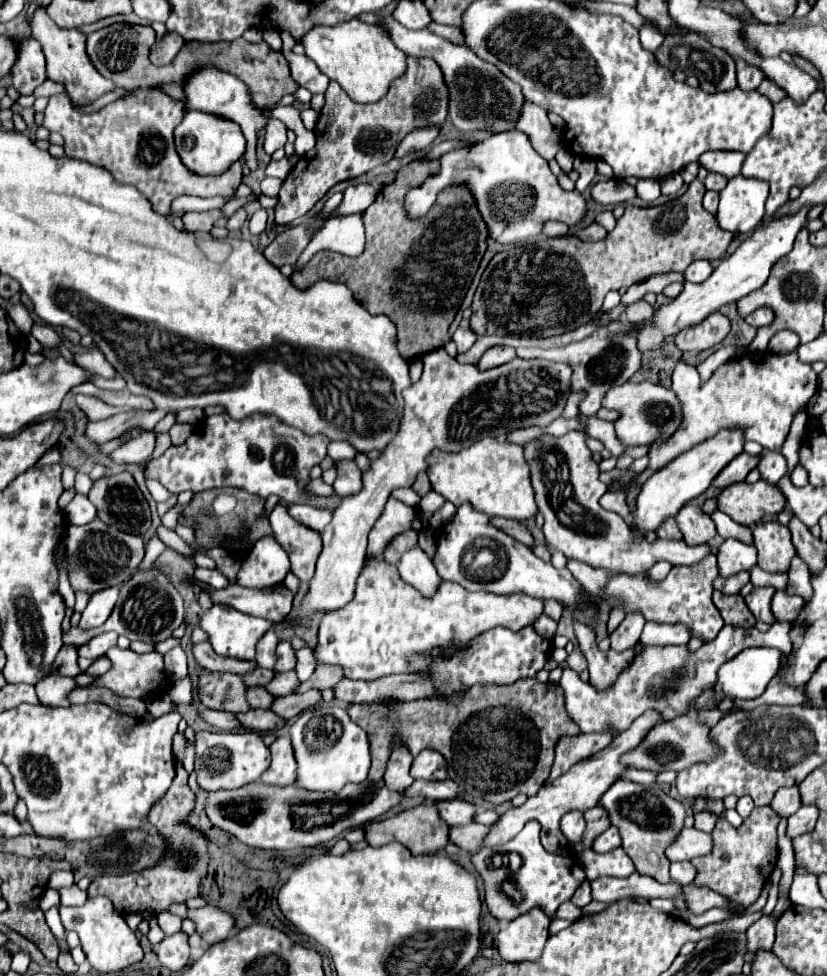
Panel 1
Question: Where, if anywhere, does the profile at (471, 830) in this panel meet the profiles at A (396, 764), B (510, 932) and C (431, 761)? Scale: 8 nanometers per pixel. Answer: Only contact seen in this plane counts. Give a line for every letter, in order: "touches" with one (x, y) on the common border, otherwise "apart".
A: apart
B: apart
C: apart

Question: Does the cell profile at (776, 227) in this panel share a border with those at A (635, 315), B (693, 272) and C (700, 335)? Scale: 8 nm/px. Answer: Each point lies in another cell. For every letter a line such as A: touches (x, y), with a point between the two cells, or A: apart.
A: touches (649, 317)
B: touches (700, 282)
C: touches (695, 325)

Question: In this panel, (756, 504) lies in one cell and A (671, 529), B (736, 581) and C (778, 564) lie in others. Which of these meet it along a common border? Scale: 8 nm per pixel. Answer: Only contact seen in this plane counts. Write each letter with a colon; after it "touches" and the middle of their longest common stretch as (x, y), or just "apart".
A: apart
B: apart
C: touches (763, 520)

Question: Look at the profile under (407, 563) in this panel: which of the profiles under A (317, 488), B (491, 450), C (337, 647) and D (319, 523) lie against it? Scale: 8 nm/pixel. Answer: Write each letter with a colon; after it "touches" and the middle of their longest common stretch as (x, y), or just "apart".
A: apart
B: apart
C: touches (414, 586)
D: apart

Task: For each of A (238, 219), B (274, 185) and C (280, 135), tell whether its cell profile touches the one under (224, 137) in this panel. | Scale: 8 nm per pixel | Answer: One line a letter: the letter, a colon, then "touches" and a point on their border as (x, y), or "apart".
A: apart
B: apart
C: apart

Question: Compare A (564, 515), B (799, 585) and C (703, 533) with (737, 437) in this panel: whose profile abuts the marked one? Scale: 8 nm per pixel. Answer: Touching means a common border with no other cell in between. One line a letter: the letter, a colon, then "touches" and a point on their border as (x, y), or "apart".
A: touches (635, 535)
B: apart
C: touches (680, 508)

